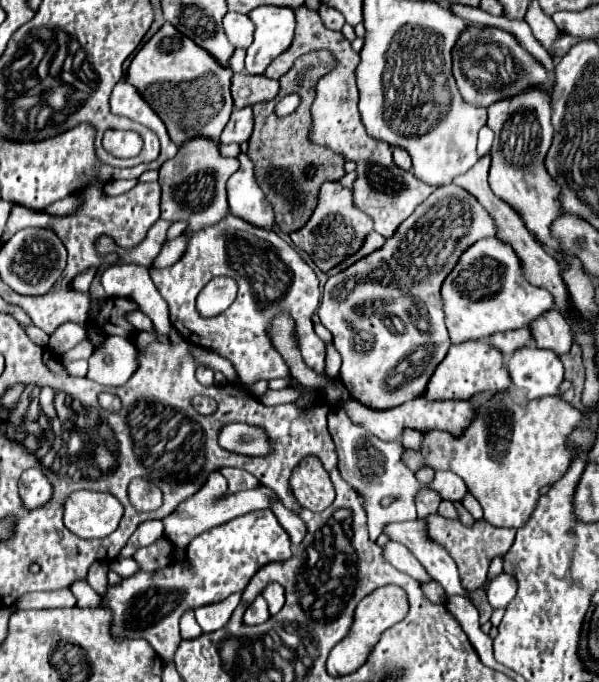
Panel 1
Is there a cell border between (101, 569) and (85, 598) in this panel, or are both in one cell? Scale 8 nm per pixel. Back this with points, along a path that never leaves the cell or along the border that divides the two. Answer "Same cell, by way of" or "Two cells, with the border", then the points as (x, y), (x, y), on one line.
Two cells, with the border (87, 580), (87, 583), (89, 583), (89, 585), (91, 585), (91, 587), (97, 593), (99, 593), (99, 595), (102, 596)

